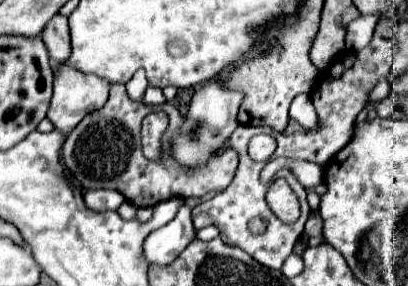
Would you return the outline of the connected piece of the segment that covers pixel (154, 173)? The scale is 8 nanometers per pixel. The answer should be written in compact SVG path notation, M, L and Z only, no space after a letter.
M122 84L110 86L110 98L100 108L90 112L66 138L62 146L62 160L64 166L70 170L70 174L78 180L78 184L84 190L98 190L98 188L110 188L124 194L124 198L138 206L156 206L158 202L170 200L174 196L182 198L202 198L208 192L220 192L224 190L236 172L238 156L232 148L224 150L224 170L220 170L216 176L210 174L198 174L198 172L186 172L176 170L174 166L166 166L164 162L152 162L142 156L142 142L140 142L140 126L146 114L164 108L164 112L170 114L170 118L176 118L182 122L182 114L176 106L164 102L160 106L146 106L144 102L134 102Z

